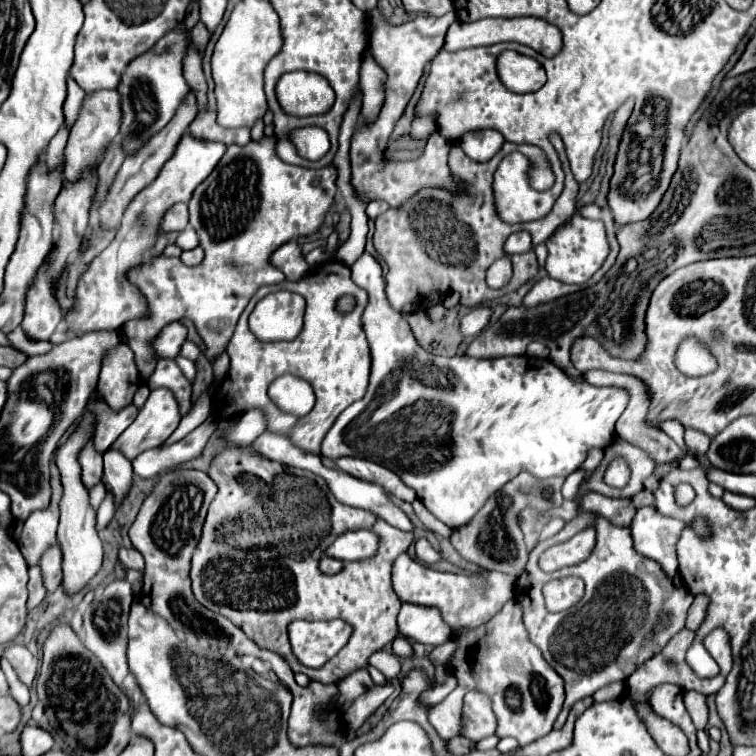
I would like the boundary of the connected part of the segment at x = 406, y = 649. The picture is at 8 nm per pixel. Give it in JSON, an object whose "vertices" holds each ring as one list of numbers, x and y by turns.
{"vertices":[[397,637,391,643,391,647,393,647,393,653,399,655,399,657,411,657,413,655,413,647,409,645,409,641,405,637]]}

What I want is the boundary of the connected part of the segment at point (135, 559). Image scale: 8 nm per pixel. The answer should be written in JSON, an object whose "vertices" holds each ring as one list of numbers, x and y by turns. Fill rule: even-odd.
{"vertices":[[121,549,119,551,119,561,125,565,125,567,131,567,131,569,141,569,143,571,143,555,137,551,137,549]]}

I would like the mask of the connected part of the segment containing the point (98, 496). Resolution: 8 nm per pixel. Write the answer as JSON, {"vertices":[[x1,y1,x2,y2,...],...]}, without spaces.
{"vertices":[[102,483,97,484,91,491,89,491,90,495,90,503,91,506,97,510,100,504,102,503,106,494,106,489]]}

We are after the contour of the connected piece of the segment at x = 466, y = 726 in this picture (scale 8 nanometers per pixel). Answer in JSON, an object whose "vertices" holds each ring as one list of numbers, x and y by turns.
{"vertices":[[469,691,463,701,463,721,461,721,461,735,479,741,495,733,495,715,491,709,491,701,485,693]]}

